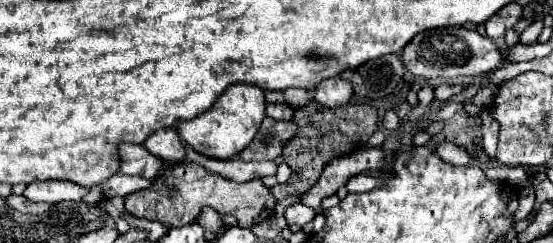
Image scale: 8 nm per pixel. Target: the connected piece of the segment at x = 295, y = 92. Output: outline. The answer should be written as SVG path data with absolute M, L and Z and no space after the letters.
M285 89L283 93L285 93L285 103L289 107L293 107L293 109L303 107L303 103L311 101L311 97L309 97L309 93L305 89Z

